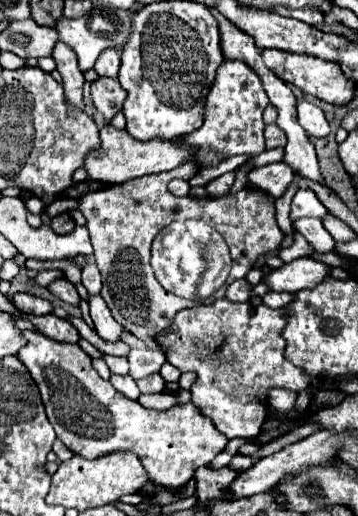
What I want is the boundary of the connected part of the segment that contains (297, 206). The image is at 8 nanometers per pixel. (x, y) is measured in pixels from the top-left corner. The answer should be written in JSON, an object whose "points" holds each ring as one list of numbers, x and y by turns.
{"points":[[300,188,292,200,292,208,290,208,290,220,298,220,298,218,308,218,308,216,316,216,316,218,326,218,328,210,322,206,322,202,318,200,318,196,308,190,308,188]]}

